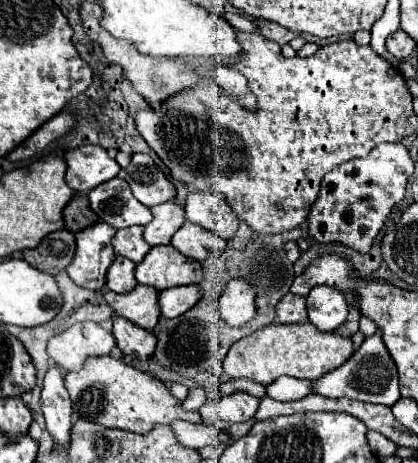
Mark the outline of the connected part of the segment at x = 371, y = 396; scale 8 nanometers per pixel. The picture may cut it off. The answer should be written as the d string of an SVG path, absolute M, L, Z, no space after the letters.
M376 332L376 334L368 336L362 342L362 346L342 366L338 366L332 372L326 372L318 380L314 380L312 392L318 392L324 398L352 398L352 400L392 406L400 398L398 370L396 370L396 364L392 360L388 348L382 342L382 334Z

